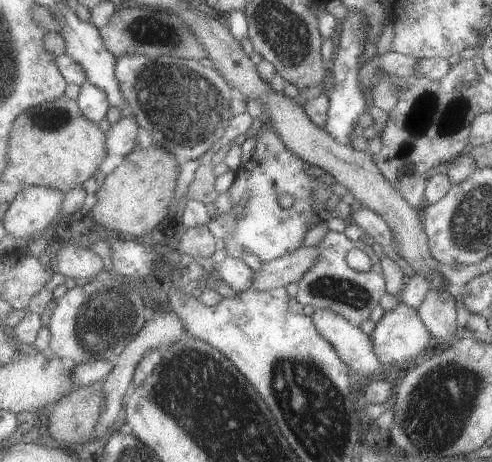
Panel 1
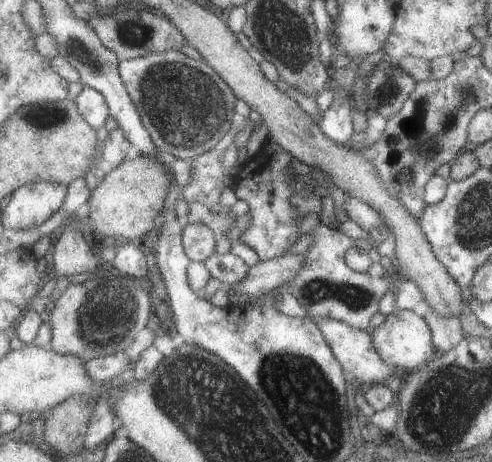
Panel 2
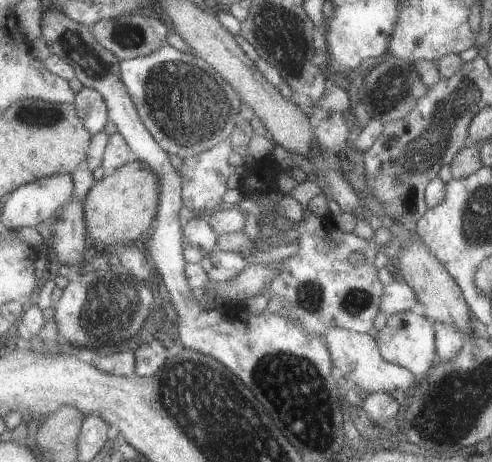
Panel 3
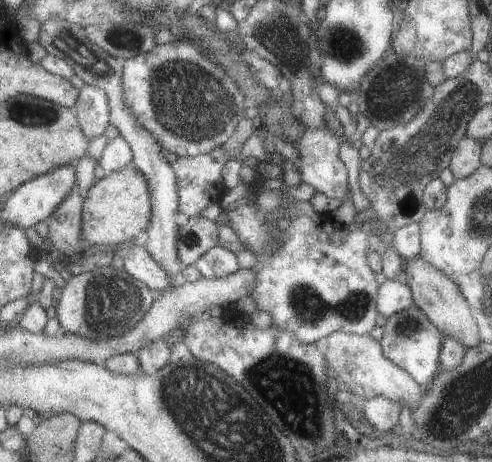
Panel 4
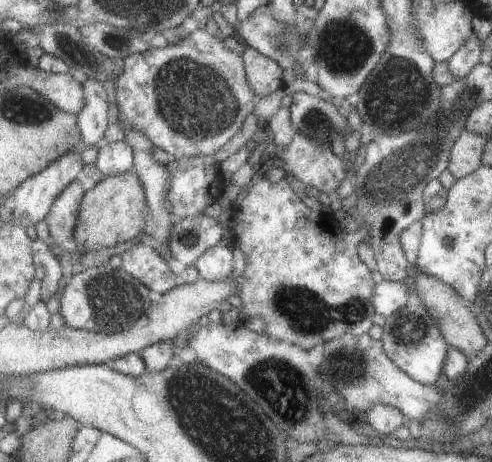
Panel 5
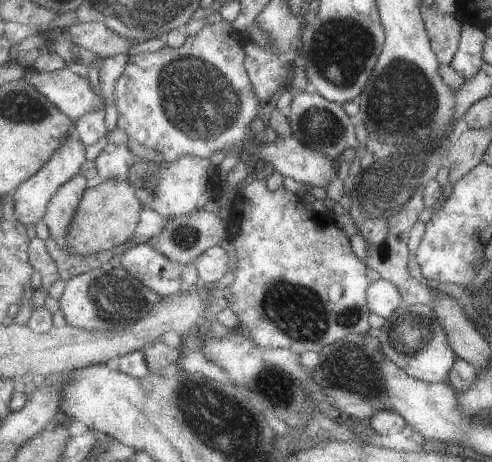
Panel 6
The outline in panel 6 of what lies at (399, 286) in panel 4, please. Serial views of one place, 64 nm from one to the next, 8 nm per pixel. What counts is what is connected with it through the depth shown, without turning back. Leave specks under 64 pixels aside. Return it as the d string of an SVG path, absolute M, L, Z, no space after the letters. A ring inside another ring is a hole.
M389 280L373 282L367 290L367 302L371 306L371 312L385 320L391 318L405 304L401 290Z

